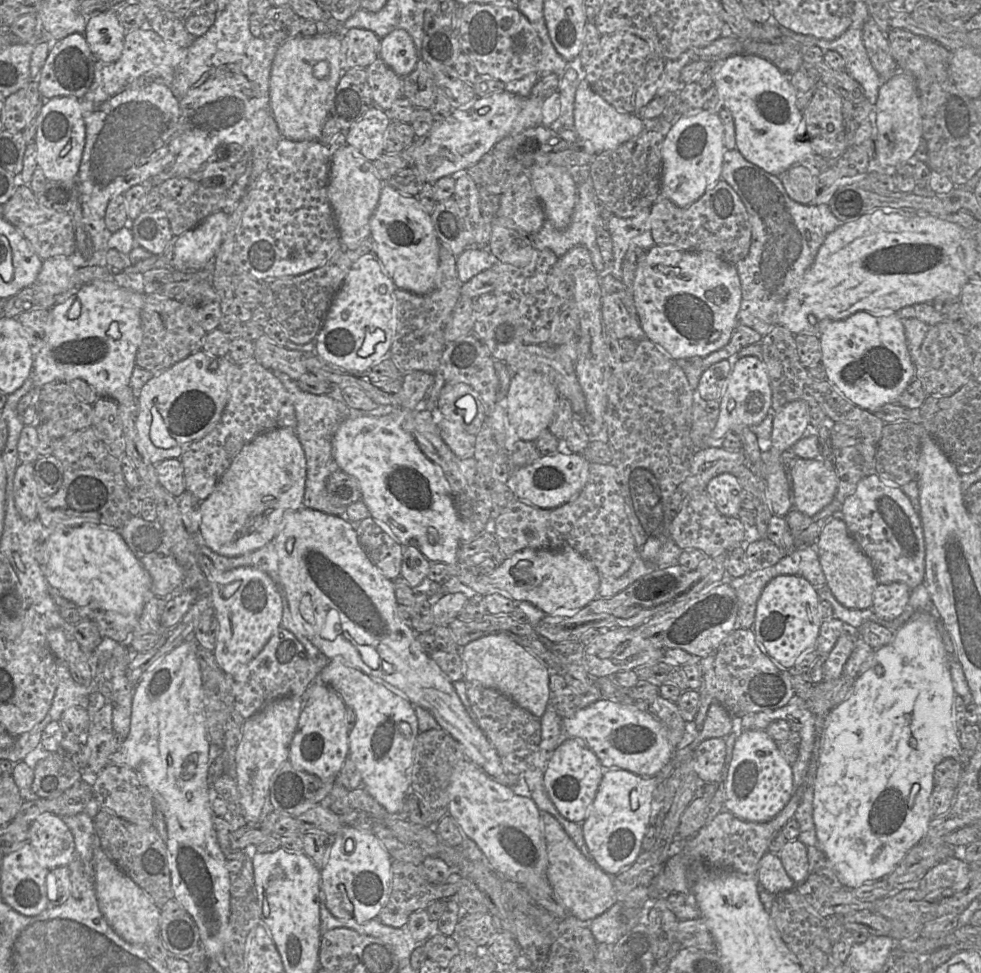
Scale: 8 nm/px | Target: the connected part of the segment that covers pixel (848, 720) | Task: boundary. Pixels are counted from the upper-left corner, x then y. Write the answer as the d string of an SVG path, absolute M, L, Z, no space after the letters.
M929 612L917 613L894 632L890 643L873 651L863 665L861 673L855 679L850 694L825 716L819 763L813 784L813 822L818 846L845 888L852 890L861 884L886 878L907 852L923 840L932 819L930 798L934 788L933 772L935 766L946 758L964 758L964 751L960 745L959 735L953 721L952 706L956 694L953 688L949 663L950 656L943 643L941 624L937 615Z

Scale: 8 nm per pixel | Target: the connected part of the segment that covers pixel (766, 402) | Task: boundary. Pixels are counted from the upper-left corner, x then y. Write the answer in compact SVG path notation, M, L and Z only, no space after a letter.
M756 356L734 357L725 391L720 399L720 412L708 446L719 445L724 436L733 429L760 424L772 408L772 389L766 365Z

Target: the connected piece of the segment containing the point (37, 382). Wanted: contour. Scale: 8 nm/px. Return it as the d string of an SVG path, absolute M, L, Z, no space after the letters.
M94 280L88 284L84 284L79 287L73 295L68 297L65 301L57 302L50 310L46 321L46 335L43 340L38 344L32 347L33 354L33 367L31 372L31 379L33 382L33 388L27 394L23 395L22 398L18 401L17 411L21 415L28 406L34 404L36 400L36 392L39 388L47 383L52 382L67 382L69 383L74 379L82 379L88 383L97 393L98 397L108 397L116 402L120 399L122 395L123 400L123 391L130 387L130 379L134 367L136 366L136 354L143 340L143 328L141 320L141 310L144 304L144 296L146 294L136 292L132 289L122 287L118 285L115 281L106 281L106 280Z

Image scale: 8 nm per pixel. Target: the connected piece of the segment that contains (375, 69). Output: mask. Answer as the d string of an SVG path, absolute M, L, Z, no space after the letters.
M380 58L374 60L366 72L373 104L388 112L394 101L403 96L403 78Z

